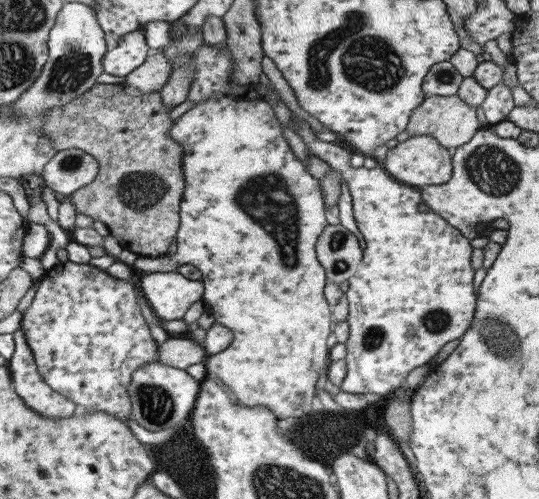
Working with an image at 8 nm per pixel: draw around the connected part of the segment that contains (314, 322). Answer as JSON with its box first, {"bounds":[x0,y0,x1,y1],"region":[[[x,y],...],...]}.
{"bounds":[131,43,335,420],"region":[[[204,43],[195,52],[196,66],[198,67],[197,76],[191,84],[191,94],[187,101],[193,102],[193,107],[185,112],[178,119],[169,137],[175,139],[184,153],[184,170],[186,171],[186,193],[184,200],[181,203],[182,225],[178,231],[177,251],[173,256],[140,256],[132,264],[131,268],[137,277],[148,273],[175,272],[179,265],[186,263],[198,268],[201,273],[203,283],[206,287],[204,293],[204,303],[207,305],[207,312],[212,314],[215,321],[221,323],[233,330],[234,343],[222,353],[208,357],[205,361],[207,372],[216,376],[220,382],[228,387],[235,399],[245,407],[268,407],[279,420],[288,419],[291,417],[298,418],[309,412],[311,403],[315,399],[315,391],[317,391],[317,383],[321,377],[321,371],[327,369],[327,361],[329,361],[329,345],[327,339],[329,335],[334,333],[335,321],[331,316],[332,306],[326,298],[326,285],[328,284],[328,275],[326,269],[321,265],[318,258],[317,245],[319,238],[325,231],[328,224],[325,222],[325,211],[327,205],[326,197],[322,190],[322,180],[316,179],[307,171],[305,165],[295,157],[289,141],[283,135],[281,129],[282,123],[278,119],[273,107],[264,100],[261,94],[258,93],[257,85],[255,84],[233,84],[234,57],[228,50],[228,47],[218,47],[218,45],[210,45]]]}

